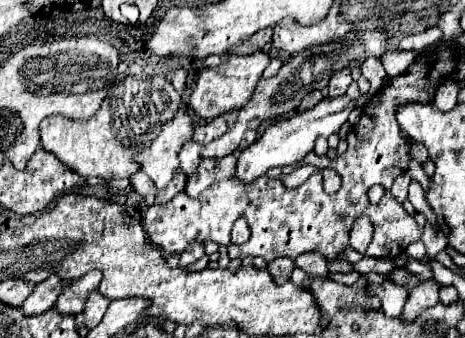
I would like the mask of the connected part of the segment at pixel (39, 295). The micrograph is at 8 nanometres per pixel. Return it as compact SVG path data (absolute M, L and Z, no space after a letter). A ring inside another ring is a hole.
M49 276L41 284L37 284L31 296L21 306L25 316L35 316L51 310L55 306L55 298L59 298L59 292L63 292L65 286L67 282L59 280L59 276Z

